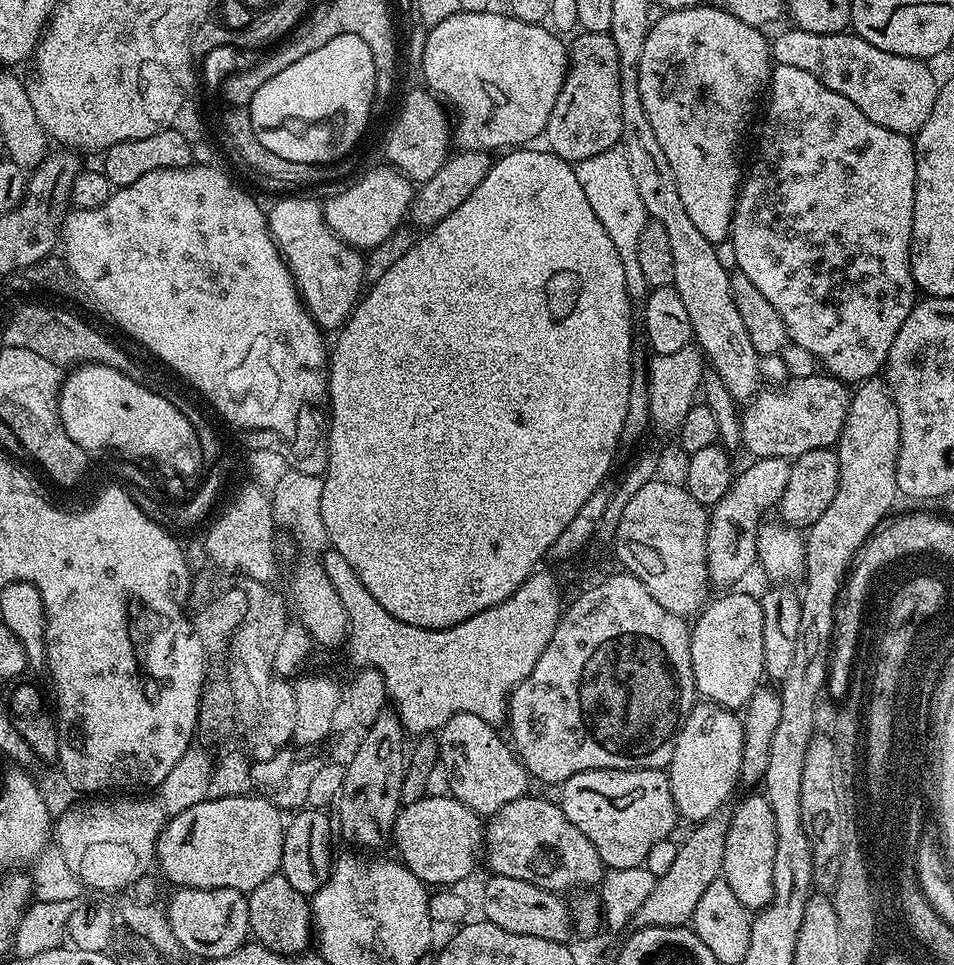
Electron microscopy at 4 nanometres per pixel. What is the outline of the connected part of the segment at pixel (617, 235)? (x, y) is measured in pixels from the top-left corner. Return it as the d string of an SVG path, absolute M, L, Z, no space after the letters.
M617 146L602 154L594 154L594 158L575 161L574 167L586 199L594 209L598 222L602 222L602 230L610 234L610 242L614 242L614 250L618 250L618 258L622 258L629 297L647 297L650 289L646 278L642 278L642 266L638 266L638 238L642 235L642 226L650 217L634 187L634 177L630 175L630 165L626 162L623 147Z

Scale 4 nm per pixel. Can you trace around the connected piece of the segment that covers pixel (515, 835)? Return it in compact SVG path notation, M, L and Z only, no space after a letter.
M525 794L514 802L506 802L500 812L487 817L484 830L483 859L488 860L489 873L492 876L518 878L518 882L530 882L534 886L542 886L547 892L564 894L567 888L582 888L578 890L592 890L599 885L606 871L598 850L594 850L594 842L566 818L555 799L543 800L540 796Z

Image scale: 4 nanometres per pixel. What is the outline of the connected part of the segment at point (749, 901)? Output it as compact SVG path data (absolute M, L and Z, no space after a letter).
M763 794L748 796L730 812L732 821L726 834L726 858L722 879L734 890L738 902L755 914L774 898L774 850L776 823L768 797Z

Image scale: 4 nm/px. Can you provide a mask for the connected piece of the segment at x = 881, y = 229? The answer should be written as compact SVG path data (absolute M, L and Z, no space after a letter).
M776 64L770 77L770 95L768 113L764 116L764 125L760 128L760 149L756 152L756 161L752 169L747 169L736 197L736 209L732 215L732 231L730 245L736 255L735 267L778 310L782 322L786 322L786 330L791 343L802 346L822 365L825 373L831 374L845 382L859 382L877 375L876 372L885 367L890 354L890 346L894 346L894 338L898 338L898 330L902 330L902 322L910 314L913 304L918 299L916 283L912 281L910 266L910 246L912 245L912 223L914 222L914 194L916 193L916 145L911 139L894 130L886 130L886 126L878 126L878 122L870 122L850 98L842 94L834 94L814 74L806 74L806 70L797 70L795 66Z

